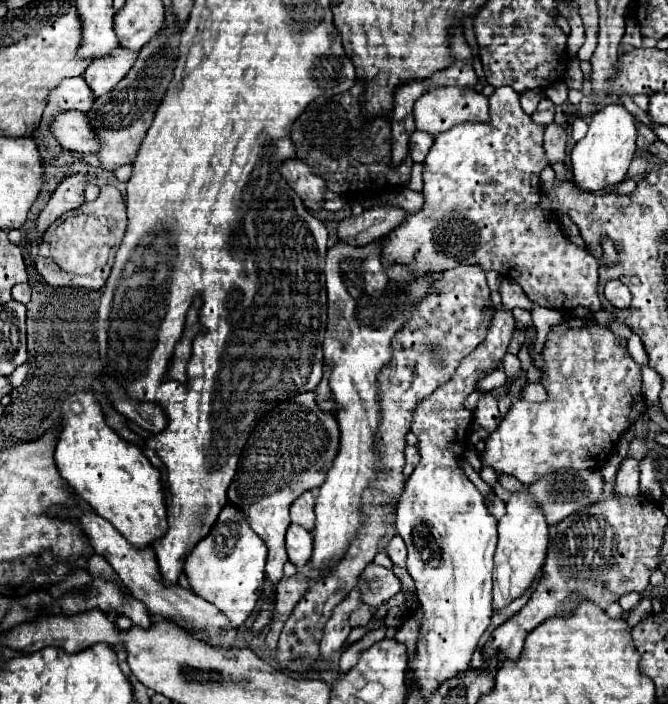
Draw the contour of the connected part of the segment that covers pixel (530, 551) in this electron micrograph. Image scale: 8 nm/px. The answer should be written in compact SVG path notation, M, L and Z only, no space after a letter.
M528 490L512 494L506 506L506 516L498 522L498 548L494 554L494 588L492 588L492 610L498 612L506 608L512 600L520 598L544 564L548 548L548 524L538 504L530 498Z

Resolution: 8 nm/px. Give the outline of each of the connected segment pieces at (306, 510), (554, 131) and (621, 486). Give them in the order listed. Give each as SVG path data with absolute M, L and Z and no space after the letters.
M304 492L300 498L296 498L290 508L290 516L292 516L292 524L300 524L308 532L312 532L314 530L314 494Z
M558 124L546 126L544 150L550 162L564 162L566 158L566 130Z
M626 458L616 474L616 482L614 482L614 494L616 496L638 496L638 478L640 478L640 470L638 470L638 462L632 458Z

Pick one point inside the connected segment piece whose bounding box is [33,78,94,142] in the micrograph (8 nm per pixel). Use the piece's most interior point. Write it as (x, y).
(73, 94)

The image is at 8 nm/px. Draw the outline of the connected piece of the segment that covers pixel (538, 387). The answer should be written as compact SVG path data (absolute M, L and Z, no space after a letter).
M528 384L524 388L524 392L526 392L524 400L528 400L528 402L544 402L546 400L546 390L542 384Z

